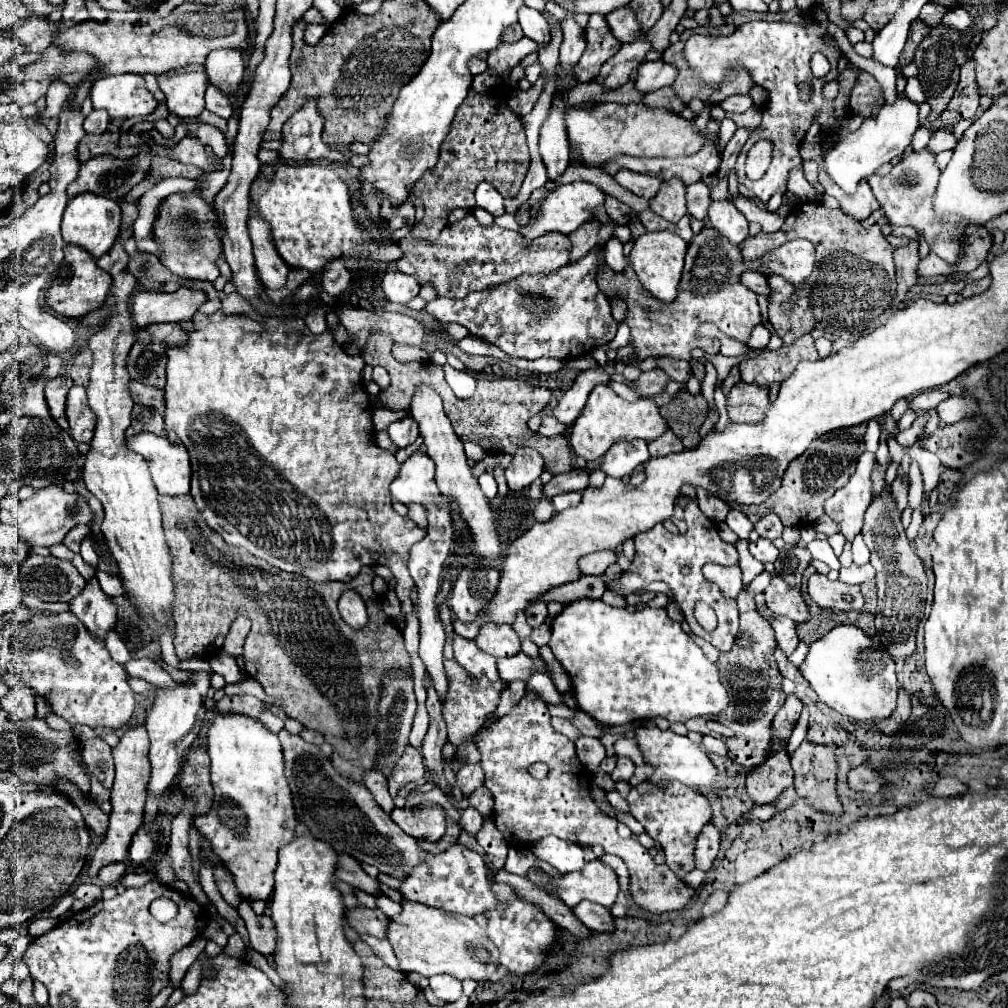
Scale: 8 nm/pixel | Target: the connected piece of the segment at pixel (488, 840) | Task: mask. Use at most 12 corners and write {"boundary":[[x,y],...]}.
{"boundary":[[491,818],[477,832],[489,868],[503,868],[507,842]]}

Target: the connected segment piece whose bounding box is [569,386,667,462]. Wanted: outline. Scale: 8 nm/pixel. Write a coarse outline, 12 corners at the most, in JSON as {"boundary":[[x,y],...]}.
{"boundary":[[595,386],[571,426],[575,456],[595,462],[615,442],[667,430],[651,400]]}

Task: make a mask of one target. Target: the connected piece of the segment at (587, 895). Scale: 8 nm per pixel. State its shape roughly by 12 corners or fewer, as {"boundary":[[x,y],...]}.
{"boundary":[[601,860],[551,878],[559,898],[611,908],[617,874]]}

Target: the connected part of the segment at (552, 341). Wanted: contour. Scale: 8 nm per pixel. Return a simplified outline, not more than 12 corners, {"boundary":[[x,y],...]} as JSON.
{"boundary":[[603,246],[425,312],[509,356],[579,358],[619,328]]}

